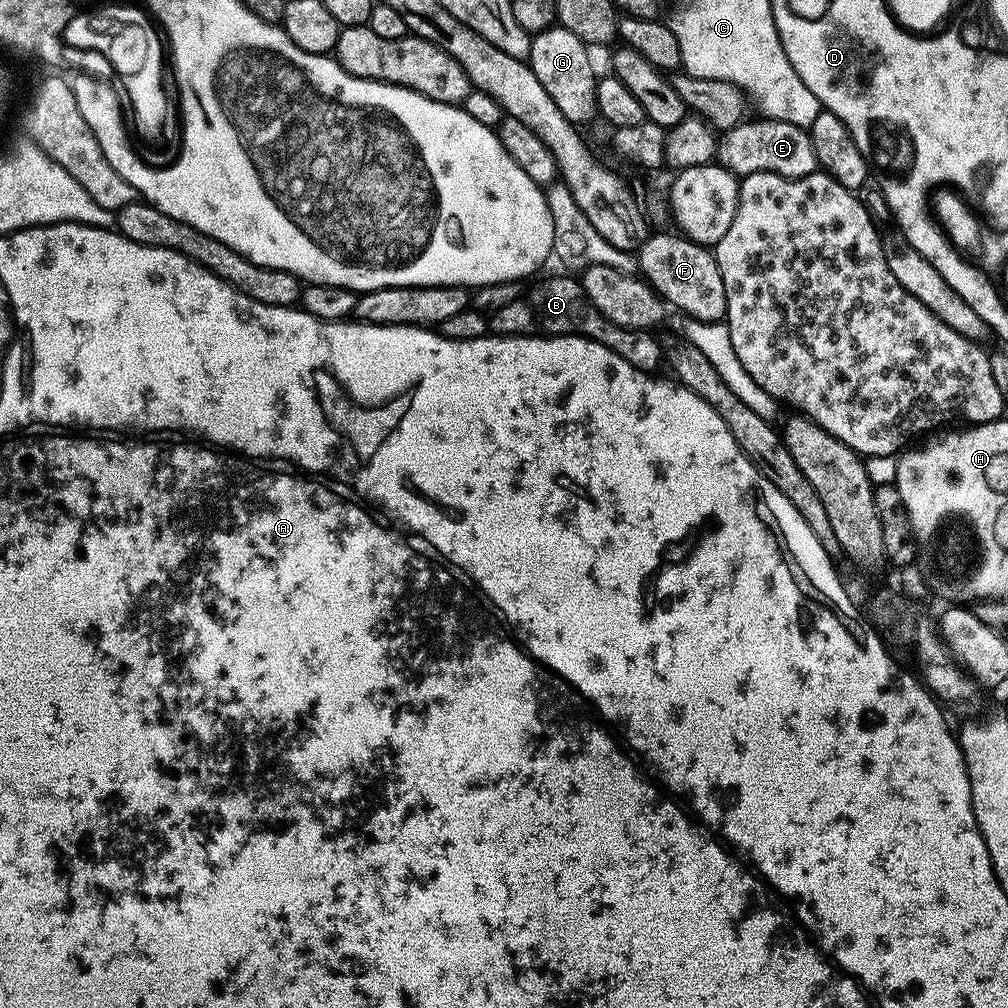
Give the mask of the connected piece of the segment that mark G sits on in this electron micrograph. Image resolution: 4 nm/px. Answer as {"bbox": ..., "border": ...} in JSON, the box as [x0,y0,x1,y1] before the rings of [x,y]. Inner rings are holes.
{"bbox":[530,26,598,126],"border":[[[559,26],[546,29],[545,32],[537,32],[532,36],[532,55],[530,66],[542,82],[546,94],[554,98],[554,106],[566,114],[566,118],[574,125],[584,126],[587,120],[596,120],[596,81],[598,72],[592,69],[592,60],[588,57],[589,45],[583,44],[570,30]]]}

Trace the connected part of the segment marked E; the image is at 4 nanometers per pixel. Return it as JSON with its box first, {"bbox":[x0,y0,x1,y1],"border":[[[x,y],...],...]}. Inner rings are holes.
{"bbox":[717,118,817,179],"border":[[[760,118],[757,121],[741,121],[719,137],[717,163],[740,178],[752,173],[770,172],[792,179],[808,176],[817,169],[812,138],[807,129],[781,120]]]}

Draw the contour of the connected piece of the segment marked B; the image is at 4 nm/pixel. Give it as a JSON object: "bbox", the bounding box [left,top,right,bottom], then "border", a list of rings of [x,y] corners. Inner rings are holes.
{"bbox":[490,276,662,374],"border":[[[552,276],[549,280],[544,280],[532,293],[525,295],[519,300],[510,302],[510,306],[502,306],[502,310],[491,313],[490,328],[495,335],[498,336],[523,336],[525,334],[575,334],[577,336],[587,336],[589,340],[598,342],[602,346],[606,346],[610,350],[614,350],[614,354],[618,354],[622,358],[626,358],[626,362],[630,362],[630,366],[634,366],[638,370],[652,374],[657,370],[660,360],[662,364],[662,352],[660,356],[660,344],[652,337],[653,333],[648,330],[638,328],[623,328],[614,322],[607,320],[598,309],[586,298],[584,287],[580,285],[579,279],[571,280],[568,276]]]}

